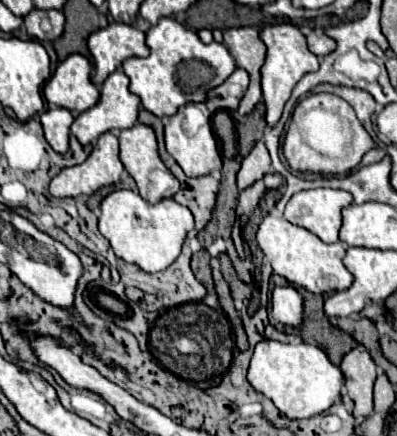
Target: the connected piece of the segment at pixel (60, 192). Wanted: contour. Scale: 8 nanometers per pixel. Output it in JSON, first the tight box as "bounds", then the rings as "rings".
{"bounds":[50,132,124,198],"rings":[[[104,132],[90,156],[76,166],[64,168],[50,182],[50,194],[68,198],[68,196],[90,196],[102,186],[116,184],[124,172],[124,166],[118,158],[118,138],[112,132]]]}

